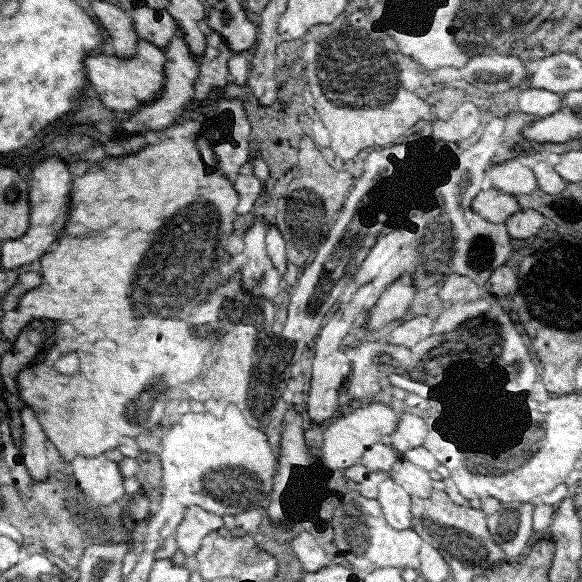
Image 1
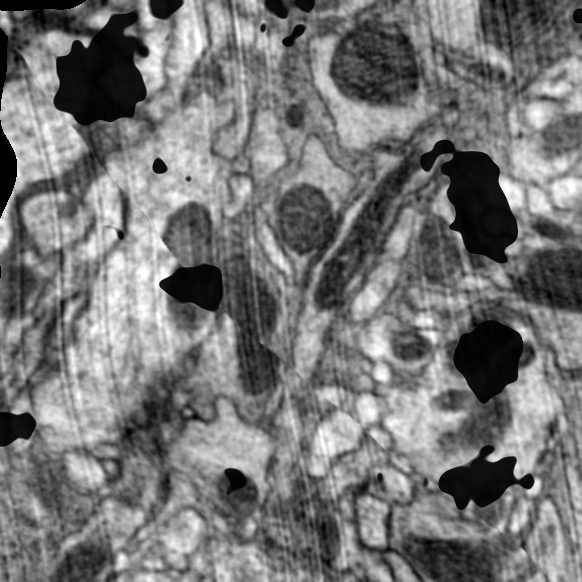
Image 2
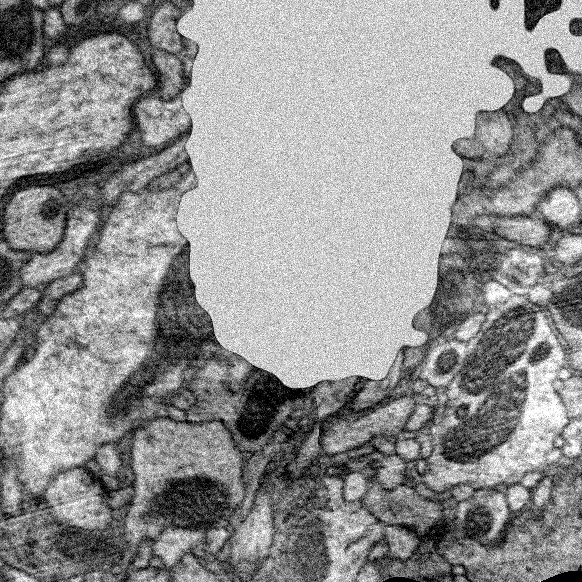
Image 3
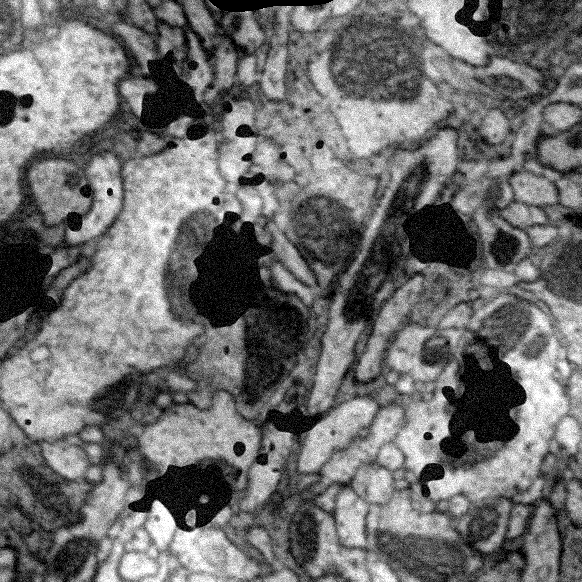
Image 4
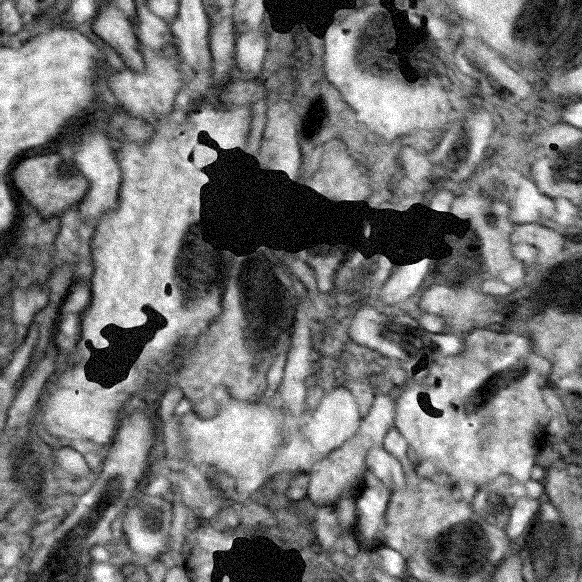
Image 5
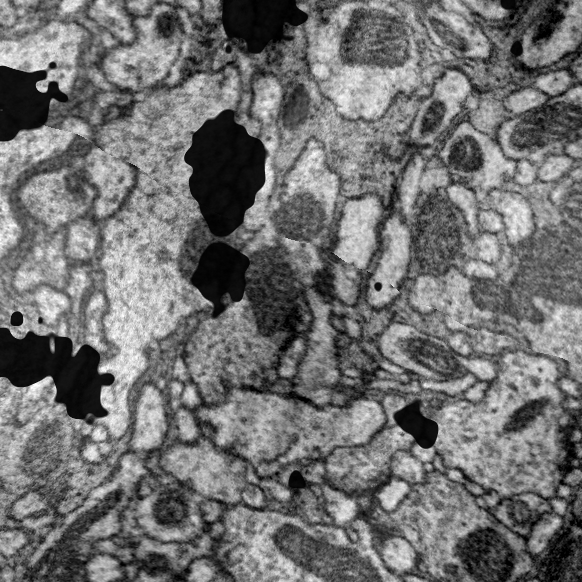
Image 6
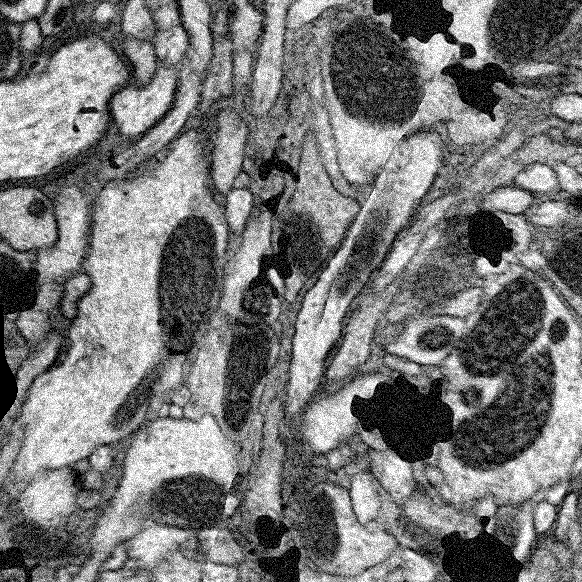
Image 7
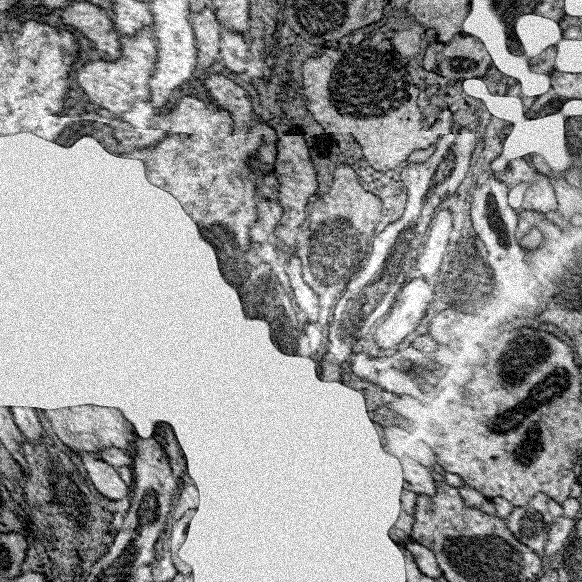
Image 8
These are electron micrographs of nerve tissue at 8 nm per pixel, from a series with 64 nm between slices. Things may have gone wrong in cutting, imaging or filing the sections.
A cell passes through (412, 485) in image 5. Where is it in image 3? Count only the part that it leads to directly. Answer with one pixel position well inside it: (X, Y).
(400, 506)

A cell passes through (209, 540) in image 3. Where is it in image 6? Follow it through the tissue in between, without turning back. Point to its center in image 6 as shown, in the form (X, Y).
(254, 497)

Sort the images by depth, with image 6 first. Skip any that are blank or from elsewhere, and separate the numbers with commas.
6, 5, 8, 2, 4, 1, 7, 3

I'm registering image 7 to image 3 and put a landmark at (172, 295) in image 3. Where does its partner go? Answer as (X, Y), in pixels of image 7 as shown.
(168, 288)

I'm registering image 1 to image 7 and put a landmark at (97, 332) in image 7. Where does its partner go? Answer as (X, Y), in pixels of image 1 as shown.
(87, 330)

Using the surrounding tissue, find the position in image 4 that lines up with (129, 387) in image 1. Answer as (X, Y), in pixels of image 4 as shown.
(98, 376)

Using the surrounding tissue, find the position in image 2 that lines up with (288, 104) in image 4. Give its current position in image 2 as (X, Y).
(287, 89)

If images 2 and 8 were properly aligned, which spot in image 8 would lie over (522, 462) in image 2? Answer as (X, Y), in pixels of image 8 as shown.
(559, 485)

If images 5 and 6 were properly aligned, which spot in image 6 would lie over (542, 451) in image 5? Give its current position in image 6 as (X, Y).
(571, 473)

